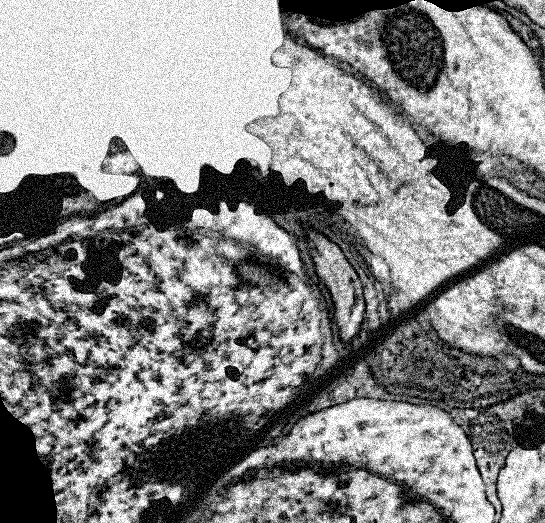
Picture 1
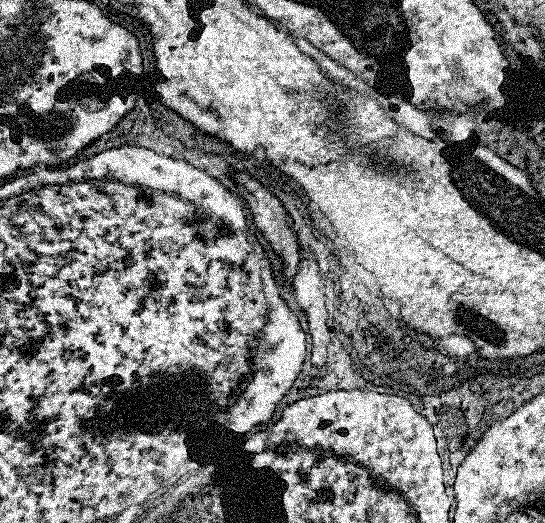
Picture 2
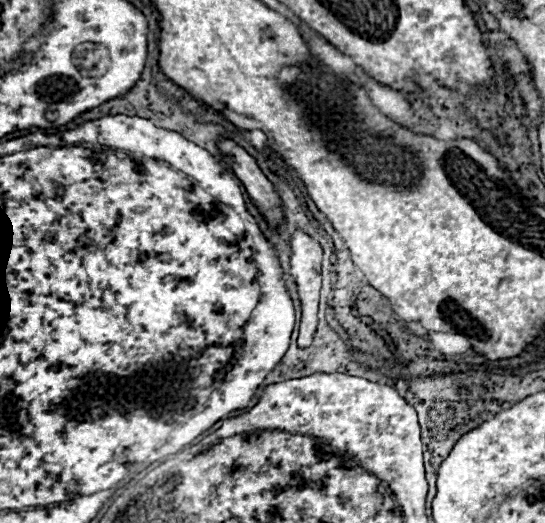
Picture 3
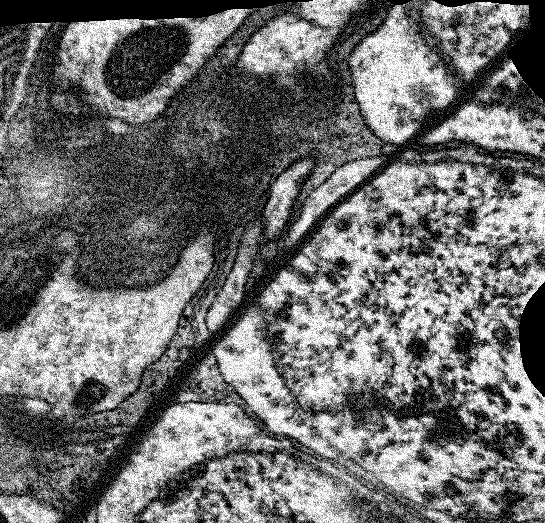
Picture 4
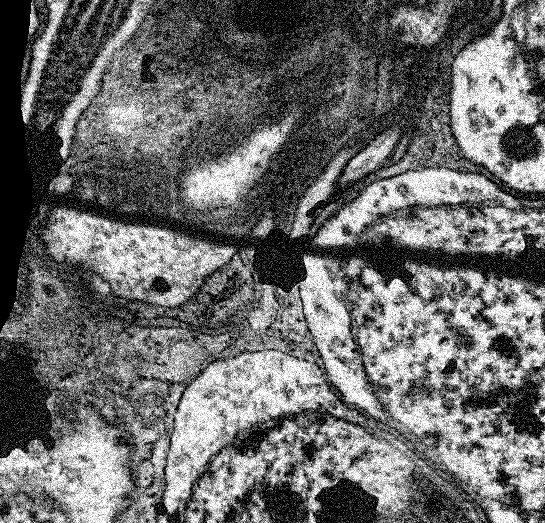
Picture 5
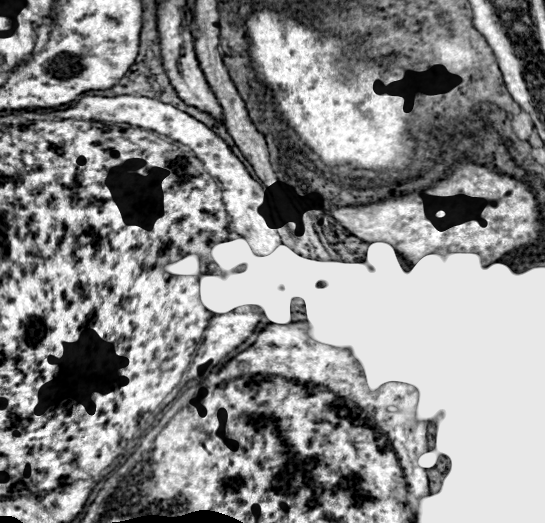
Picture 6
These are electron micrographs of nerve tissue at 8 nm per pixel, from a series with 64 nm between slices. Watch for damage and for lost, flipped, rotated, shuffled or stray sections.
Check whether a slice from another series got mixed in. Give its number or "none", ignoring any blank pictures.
none

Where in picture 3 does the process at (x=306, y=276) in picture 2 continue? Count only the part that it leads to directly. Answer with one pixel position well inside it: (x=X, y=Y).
(x=306, y=253)

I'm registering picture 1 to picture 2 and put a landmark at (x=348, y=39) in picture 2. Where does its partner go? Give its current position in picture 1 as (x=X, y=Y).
(x=386, y=59)

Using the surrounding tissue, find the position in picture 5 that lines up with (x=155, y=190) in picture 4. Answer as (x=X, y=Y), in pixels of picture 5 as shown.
(x=238, y=145)

